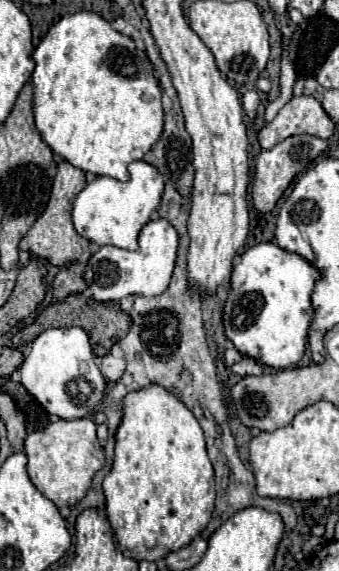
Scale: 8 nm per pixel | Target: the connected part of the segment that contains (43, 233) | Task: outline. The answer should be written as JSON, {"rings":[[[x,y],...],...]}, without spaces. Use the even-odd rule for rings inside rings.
{"rings":[[[60,162],[58,164],[58,174],[56,174],[54,184],[52,184],[52,194],[50,194],[50,202],[46,206],[46,212],[34,222],[30,232],[24,236],[32,254],[36,254],[40,258],[46,258],[54,266],[66,266],[66,264],[90,258],[90,248],[88,248],[90,242],[74,230],[72,218],[70,218],[72,202],[84,190],[84,186],[86,186],[86,176],[80,168],[72,166],[70,162]]]}

